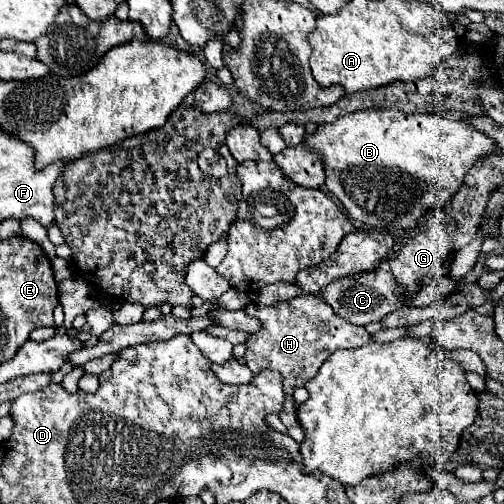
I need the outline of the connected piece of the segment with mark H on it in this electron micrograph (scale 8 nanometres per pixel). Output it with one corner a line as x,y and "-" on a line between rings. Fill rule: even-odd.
298,295
276,307
250,303
244,307
244,311
262,323
262,329
258,333
250,333
246,339
246,365
254,373
260,373
262,369
276,369
282,375
284,409
280,411
280,421
286,425
292,439
302,441
304,433
300,433
296,417
292,417
292,409
296,409
292,391
304,385
307,379
306,369
319,369
336,349
356,349
369,343
372,335
363,326
352,325
346,319
338,317
332,307
316,295

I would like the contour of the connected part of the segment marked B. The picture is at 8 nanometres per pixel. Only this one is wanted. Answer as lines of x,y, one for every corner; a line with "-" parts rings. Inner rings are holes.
366,109
366,111
354,111
354,113
348,113
348,115
342,115
340,119
336,119
334,123
324,123
324,125
318,125
314,133
306,133
306,137
302,139
302,145
310,147
314,153
320,155
322,163
324,163
324,173
326,173
326,187
332,195
338,197
338,201
344,205
344,209
348,211
348,215
354,219
354,221
360,221
362,225
366,227
374,227
374,229
380,229
380,231
406,231
410,229
412,225
416,225
416,221
432,207
438,203
438,197
446,197
446,199
452,199
454,193
462,187
462,179
464,175
468,173
468,169
484,155
484,153
492,153
492,149
498,151
498,145
486,137
484,133
472,129
470,125
466,125
464,121
448,121
436,113
402,113
400,109

